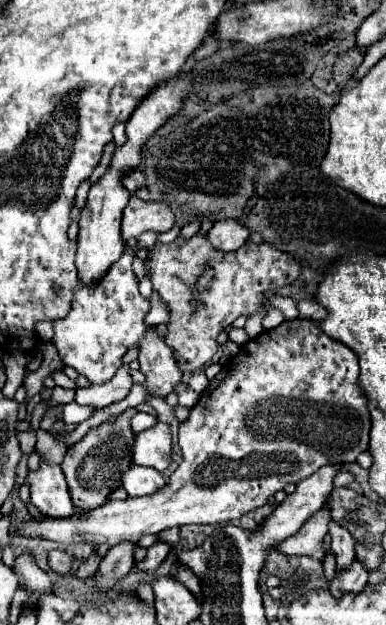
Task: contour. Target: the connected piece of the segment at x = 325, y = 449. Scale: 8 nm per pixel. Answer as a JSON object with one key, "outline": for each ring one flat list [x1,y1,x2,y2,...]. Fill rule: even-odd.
{"outline":[[302,318,286,320,278,328,262,332,240,346,240,352,210,380,208,390,190,410,190,416,178,426,178,444,184,460,162,490,122,502,108,500,90,512,76,510,70,518,34,520,18,526,18,530,26,536,42,536,60,544,106,542,114,546,124,540,138,542,144,534,158,534,172,526,226,524,264,506,274,492,284,490,290,482,298,484,326,464,356,462,358,454,368,450,368,432,370,414,366,396,358,386,358,356,348,346,328,338,318,322]]}

